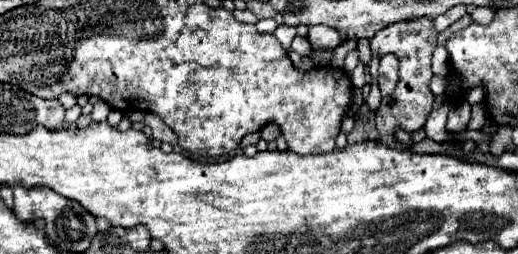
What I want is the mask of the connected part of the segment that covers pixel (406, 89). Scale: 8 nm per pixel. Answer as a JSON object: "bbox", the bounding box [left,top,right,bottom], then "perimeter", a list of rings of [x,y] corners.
{"bbox":[371,20,439,148],"perimeter":[[[409,20],[409,22],[397,22],[393,26],[383,28],[377,32],[377,36],[371,38],[371,50],[373,56],[385,56],[395,54],[399,58],[399,84],[395,92],[387,98],[383,98],[377,114],[375,114],[375,126],[381,134],[381,142],[389,148],[397,146],[395,130],[401,128],[405,132],[417,132],[425,126],[427,116],[431,114],[433,106],[433,92],[429,90],[429,82],[433,78],[431,72],[431,40],[437,40],[439,32],[433,26],[433,20]]]}

